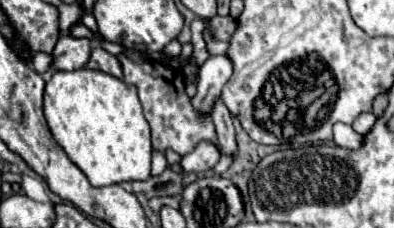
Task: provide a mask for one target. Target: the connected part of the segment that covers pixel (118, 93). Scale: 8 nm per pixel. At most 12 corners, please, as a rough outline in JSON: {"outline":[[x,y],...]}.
{"outline":[[57,70],[45,118],[93,186],[147,180],[137,90]]}

